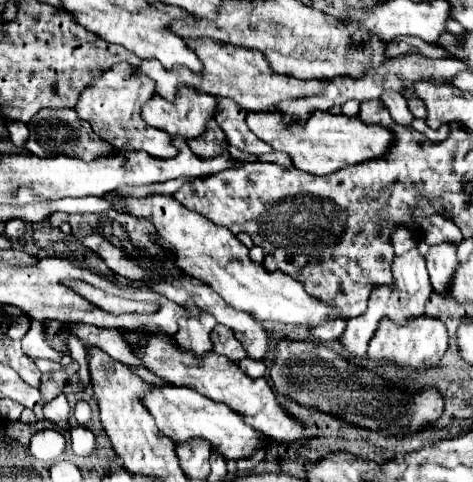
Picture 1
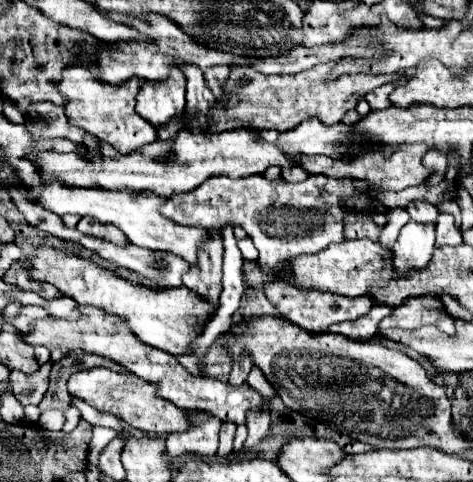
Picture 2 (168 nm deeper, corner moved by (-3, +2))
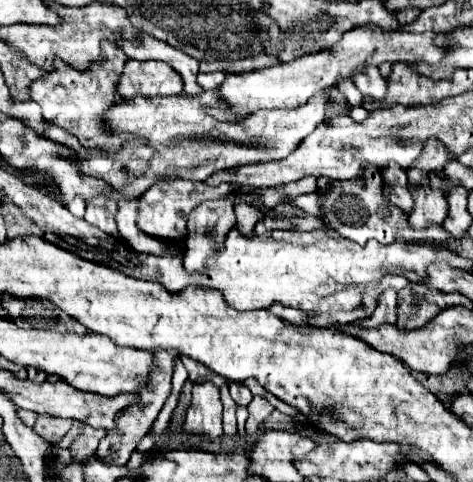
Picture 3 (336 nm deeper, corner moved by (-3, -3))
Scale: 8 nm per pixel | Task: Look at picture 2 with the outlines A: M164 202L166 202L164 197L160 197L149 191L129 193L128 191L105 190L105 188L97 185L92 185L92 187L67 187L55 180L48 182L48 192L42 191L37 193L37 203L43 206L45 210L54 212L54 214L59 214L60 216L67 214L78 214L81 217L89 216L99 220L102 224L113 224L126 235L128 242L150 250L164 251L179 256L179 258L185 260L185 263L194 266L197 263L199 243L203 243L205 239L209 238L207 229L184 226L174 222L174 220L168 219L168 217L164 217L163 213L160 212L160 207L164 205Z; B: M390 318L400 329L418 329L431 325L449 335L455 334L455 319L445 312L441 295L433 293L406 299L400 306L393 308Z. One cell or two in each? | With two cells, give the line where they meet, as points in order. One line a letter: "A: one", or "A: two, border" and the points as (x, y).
A: one
B: one

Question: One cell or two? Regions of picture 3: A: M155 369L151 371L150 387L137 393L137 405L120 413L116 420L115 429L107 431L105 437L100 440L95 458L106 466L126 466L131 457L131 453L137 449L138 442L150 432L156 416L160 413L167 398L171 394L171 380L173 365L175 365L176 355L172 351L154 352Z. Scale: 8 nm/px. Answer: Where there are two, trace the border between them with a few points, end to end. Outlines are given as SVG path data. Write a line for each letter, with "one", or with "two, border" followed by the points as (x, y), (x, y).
A: one

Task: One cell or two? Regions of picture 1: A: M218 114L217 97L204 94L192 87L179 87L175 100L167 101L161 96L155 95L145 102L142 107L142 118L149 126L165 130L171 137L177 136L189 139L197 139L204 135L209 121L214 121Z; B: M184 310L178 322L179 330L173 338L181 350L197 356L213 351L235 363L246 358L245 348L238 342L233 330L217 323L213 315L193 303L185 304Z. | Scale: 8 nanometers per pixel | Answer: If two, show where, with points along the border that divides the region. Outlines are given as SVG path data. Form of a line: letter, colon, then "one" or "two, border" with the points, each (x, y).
A: one
B: two, border (218, 323), (210, 331), (209, 335), (212, 350)

